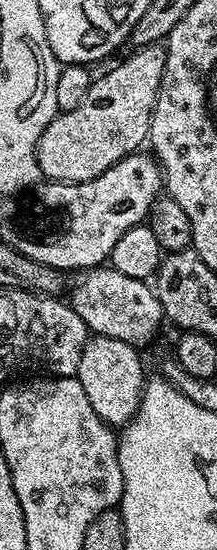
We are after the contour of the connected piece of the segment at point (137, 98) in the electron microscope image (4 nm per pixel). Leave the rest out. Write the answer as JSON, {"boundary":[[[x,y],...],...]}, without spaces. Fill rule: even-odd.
{"boundary":[[[163,43],[147,44],[145,48],[129,51],[129,56],[121,64],[116,64],[105,76],[97,75],[92,81],[90,90],[78,106],[69,112],[60,112],[42,130],[40,141],[36,143],[36,161],[40,167],[40,175],[48,182],[81,184],[87,180],[98,178],[110,166],[114,166],[122,158],[139,153],[148,140],[148,131],[152,121],[154,102],[160,93],[160,83],[166,64],[165,45]]]}

